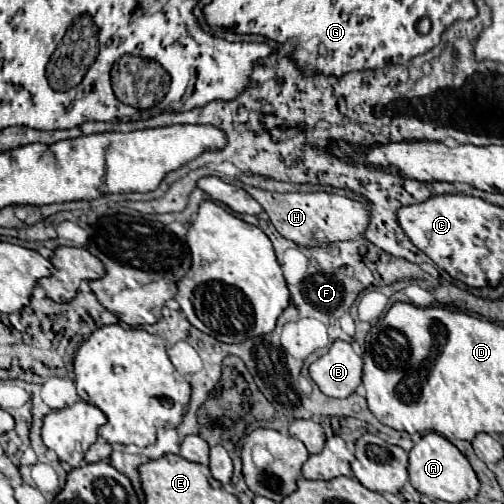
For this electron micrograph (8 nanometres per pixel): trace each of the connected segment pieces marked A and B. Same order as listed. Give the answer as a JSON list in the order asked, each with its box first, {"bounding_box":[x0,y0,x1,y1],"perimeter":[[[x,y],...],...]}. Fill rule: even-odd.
[{"bounding_box":[409,432,479,502],"perimeter":[[[427,432],[409,452],[409,482],[413,488],[431,500],[445,500],[445,502],[461,502],[473,500],[479,492],[479,480],[475,470],[471,468],[469,460],[441,434]]]},{"bounding_box":[309,340,363,398],"perimeter":[[[335,340],[333,346],[329,348],[327,354],[323,354],[319,360],[315,360],[309,366],[309,374],[313,378],[313,382],[319,386],[319,390],[327,396],[333,398],[347,398],[355,392],[355,388],[361,384],[361,376],[363,376],[363,360],[361,356],[357,356],[351,348],[349,342],[343,340]]]}]

